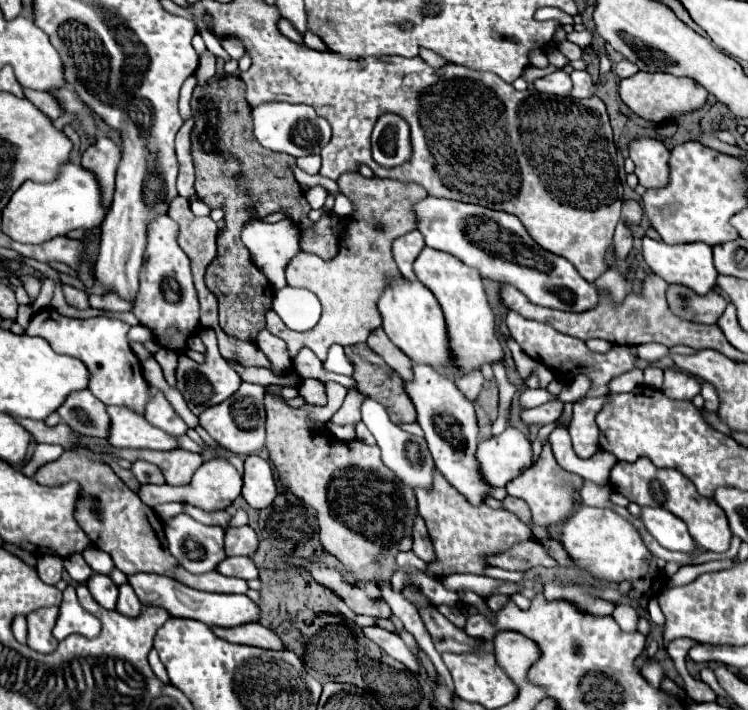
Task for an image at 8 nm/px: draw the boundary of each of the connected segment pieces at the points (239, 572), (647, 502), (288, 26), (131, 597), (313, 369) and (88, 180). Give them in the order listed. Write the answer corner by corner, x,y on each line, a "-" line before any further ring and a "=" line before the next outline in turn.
249,556
225,558
215,570
223,576
235,576
235,578
243,578
243,580
253,580
259,576
259,570
255,568
255,564
=
647,458
637,460
635,464
627,464
627,462
617,462
611,470
611,478
613,478
613,486
615,490
621,488
629,494
629,500
639,504
639,506
659,506
659,508
667,508
671,514
679,516
691,536
695,538
695,542
703,548
703,550
713,550
713,552
727,552
729,544
731,544
731,528
727,522
725,512
711,500
699,496
697,488
691,484
691,480
687,480
681,472
675,470
659,470
655,468
=
281,18
279,22
277,22
277,28
279,28
279,32
283,34
285,37
289,38
296,43
303,42
303,36
295,30
295,27
289,22
289,20
285,20
285,18
=
129,584
119,586
119,602
117,602
117,612
121,612
123,616
129,618
137,618
143,610
143,604
139,602
139,598
135,596
133,588
=
303,348
297,354
295,368
297,368
297,372
299,372
301,378
315,378
315,380
321,380
321,382
339,382
339,384
343,384
347,389
355,388
357,385
353,378
327,372
323,368
323,362
309,348
=
67,162
59,168
59,176
51,182
25,182
1,212
3,232
23,244
41,244
71,230
93,230
101,224
105,208
101,206
101,192
95,174
83,166

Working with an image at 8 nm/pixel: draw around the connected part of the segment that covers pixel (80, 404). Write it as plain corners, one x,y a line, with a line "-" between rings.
89,390
69,396
69,400
65,400
63,408
59,408
57,414
77,434
95,436
95,438
109,436
109,428
111,428
109,414
103,402
99,402

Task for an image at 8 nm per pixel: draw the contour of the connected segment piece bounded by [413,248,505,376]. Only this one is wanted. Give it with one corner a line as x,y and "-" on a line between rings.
423,248
413,264
413,272
437,298
447,322
447,338
449,350
453,354
455,364
461,368
459,374
469,374
473,370
481,370
483,364
503,362
505,354
501,342
495,336
495,318
493,310
487,302
487,294
481,282
481,274
475,268
469,268
459,258
447,252

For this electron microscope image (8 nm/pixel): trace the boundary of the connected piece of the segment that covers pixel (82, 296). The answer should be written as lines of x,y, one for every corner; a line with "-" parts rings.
65,286
63,292
65,292
65,298
67,298
67,304
71,304
71,306
75,306
79,310
85,310
87,308
87,294
83,290

